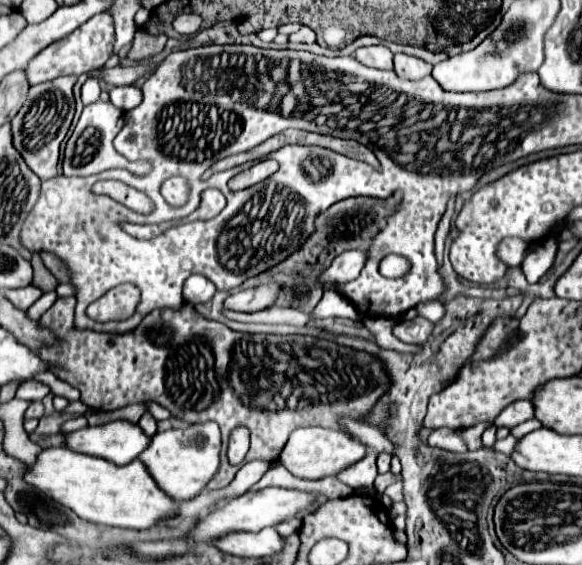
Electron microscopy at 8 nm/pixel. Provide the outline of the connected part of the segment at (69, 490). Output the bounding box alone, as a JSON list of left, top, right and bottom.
[23,448,177,530]

